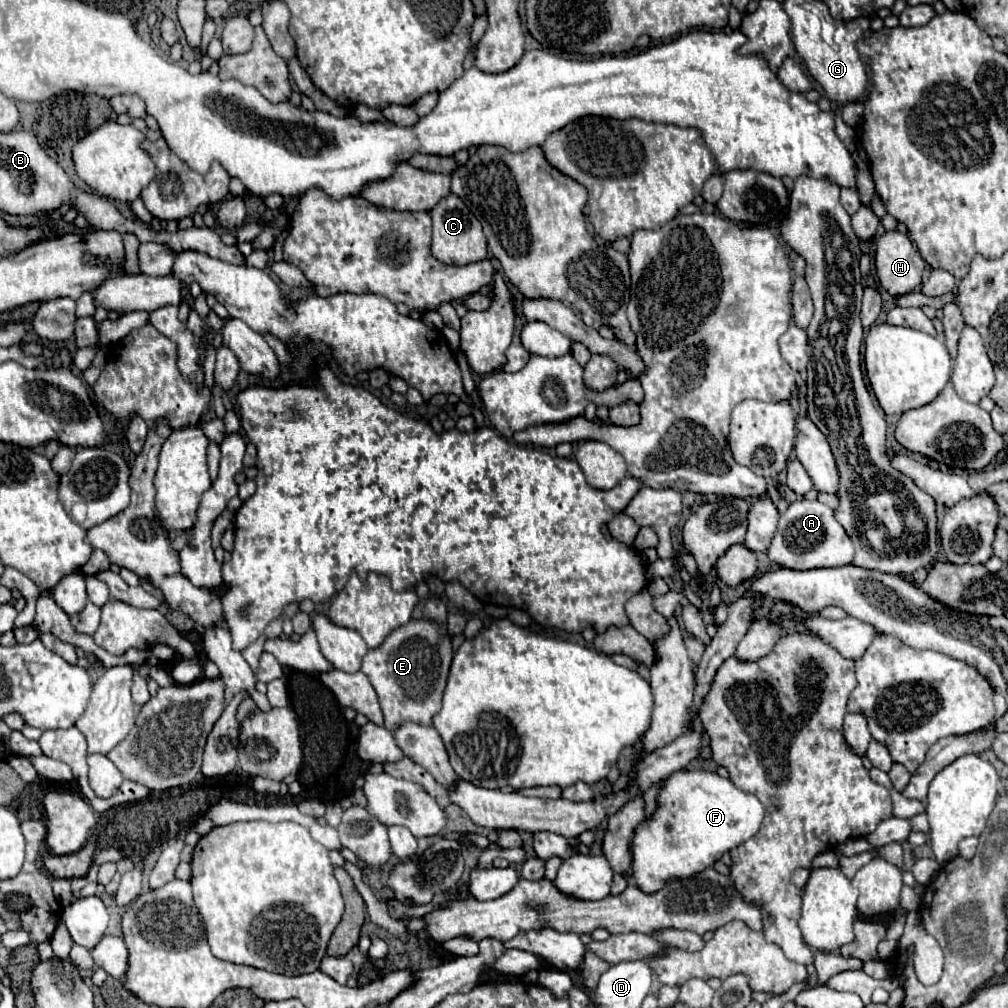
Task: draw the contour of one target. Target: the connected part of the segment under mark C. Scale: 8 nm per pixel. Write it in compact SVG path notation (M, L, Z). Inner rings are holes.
M449 195L449 197L441 199L433 207L431 217L433 217L431 251L433 251L435 259L439 259L441 263L447 263L447 265L469 265L475 261L483 261L487 257L487 239L481 231L481 223L457 195Z

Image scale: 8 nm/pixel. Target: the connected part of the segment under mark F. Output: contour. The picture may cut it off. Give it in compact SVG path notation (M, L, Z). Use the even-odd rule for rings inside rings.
M675 771L675 773L667 779L665 789L663 789L661 795L659 795L659 809L657 809L657 813L653 815L651 821L643 821L643 823L637 827L637 831L635 831L635 837L633 837L633 877L635 877L637 885L639 885L643 891L653 893L653 891L659 891L669 879L691 877L691 875L695 875L695 873L699 873L699 871L711 867L717 859L721 859L723 853L727 853L727 851L731 851L733 847L741 845L743 841L747 841L749 837L753 837L753 835L759 831L761 821L763 821L763 813L765 813L765 809L763 809L761 801L759 801L755 795L749 795L749 793L739 791L729 779L719 777L715 771Z

